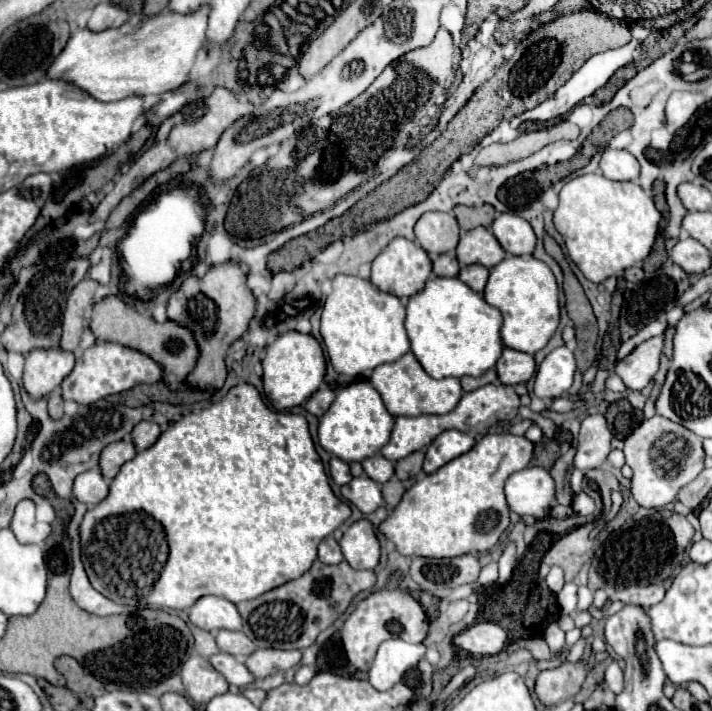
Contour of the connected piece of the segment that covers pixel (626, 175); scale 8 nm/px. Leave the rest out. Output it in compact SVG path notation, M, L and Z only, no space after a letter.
M605 148L601 154L599 168L605 178L609 180L637 180L639 178L639 162L627 150L613 150Z

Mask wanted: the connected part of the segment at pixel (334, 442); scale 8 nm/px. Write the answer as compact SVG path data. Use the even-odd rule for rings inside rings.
M353 382L341 388L329 406L329 410L319 420L319 444L331 456L341 458L343 462L361 462L363 458L379 454L391 436L393 416L383 406L379 392L367 382Z

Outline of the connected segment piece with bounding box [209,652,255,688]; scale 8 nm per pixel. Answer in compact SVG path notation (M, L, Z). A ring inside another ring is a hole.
M225 652L213 654L209 658L209 662L217 672L221 672L225 676L225 680L229 684L235 684L239 688L245 688L255 680L255 678L251 678L251 672L247 670L247 666L243 666L243 662L239 662L231 654L225 654Z

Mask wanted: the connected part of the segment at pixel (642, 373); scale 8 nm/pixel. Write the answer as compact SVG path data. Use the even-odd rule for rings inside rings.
M663 336L645 340L625 360L615 364L615 374L625 382L629 390L643 390L659 370L661 348Z

